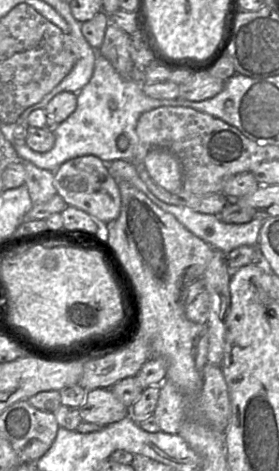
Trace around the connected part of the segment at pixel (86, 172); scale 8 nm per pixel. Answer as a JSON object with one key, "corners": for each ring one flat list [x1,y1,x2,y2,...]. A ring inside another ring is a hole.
{"corners":[[83,155,62,163,54,175,56,192,67,205,81,209,96,220,115,220,121,210,121,195,117,181,108,171,107,164,95,155]]}

